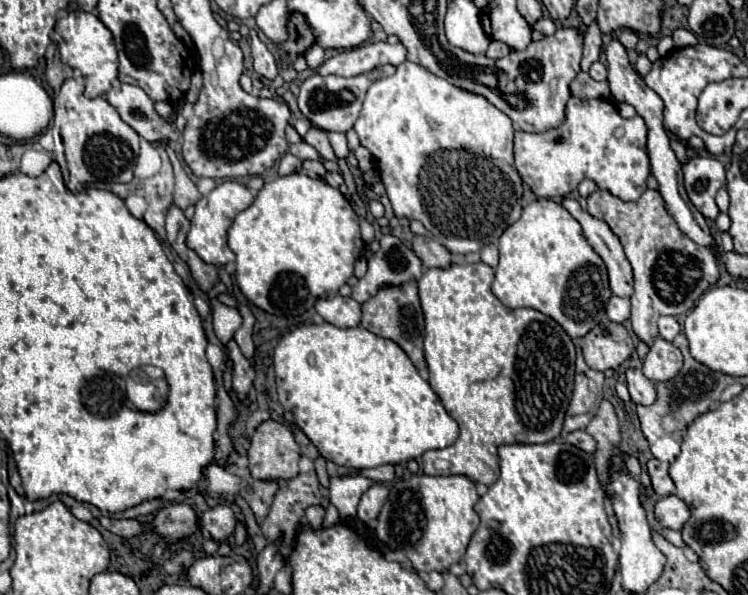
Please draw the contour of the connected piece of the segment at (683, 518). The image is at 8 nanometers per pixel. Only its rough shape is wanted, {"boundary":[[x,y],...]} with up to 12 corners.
{"boundary":[[677,496],[655,504],[655,518],[663,528],[683,530],[691,512]]}

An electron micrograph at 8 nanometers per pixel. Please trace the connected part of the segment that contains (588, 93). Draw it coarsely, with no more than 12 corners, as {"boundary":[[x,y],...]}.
{"boundary":[[579,72],[571,92],[579,98],[609,98],[609,84]]}

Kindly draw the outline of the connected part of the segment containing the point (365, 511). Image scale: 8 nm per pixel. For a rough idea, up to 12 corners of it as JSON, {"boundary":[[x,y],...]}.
{"boundary":[[373,484],[359,502],[357,516],[371,522],[387,500],[387,488]]}

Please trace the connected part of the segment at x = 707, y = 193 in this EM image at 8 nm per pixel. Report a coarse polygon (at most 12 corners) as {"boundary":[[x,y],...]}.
{"boundary":[[713,156],[683,166],[685,188],[705,218],[717,218],[725,166]]}

